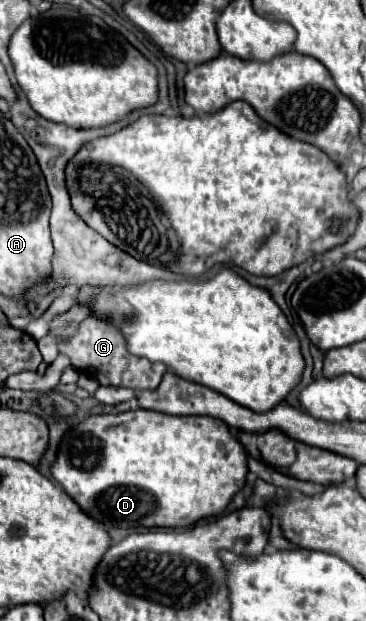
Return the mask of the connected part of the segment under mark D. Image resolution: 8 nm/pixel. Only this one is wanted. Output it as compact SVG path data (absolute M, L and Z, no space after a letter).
M138 409L118 415L92 415L80 421L62 439L52 475L90 517L106 527L188 527L198 519L220 515L228 507L246 483L248 457L242 443L220 419Z

